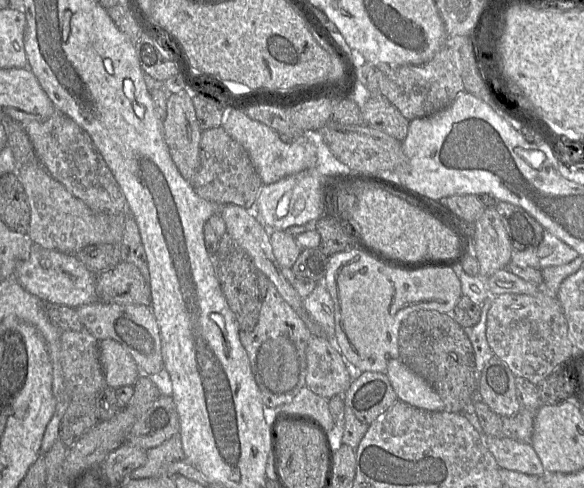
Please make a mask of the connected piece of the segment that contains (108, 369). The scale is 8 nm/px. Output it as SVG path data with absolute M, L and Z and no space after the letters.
M103 339L99 342L99 359L107 386L118 388L134 385L140 376L133 357L113 339Z

